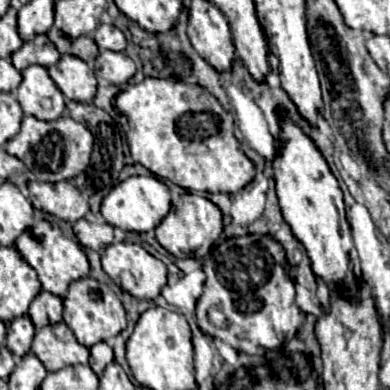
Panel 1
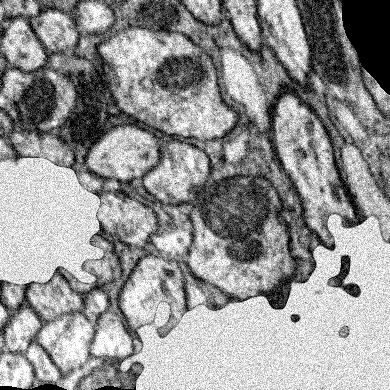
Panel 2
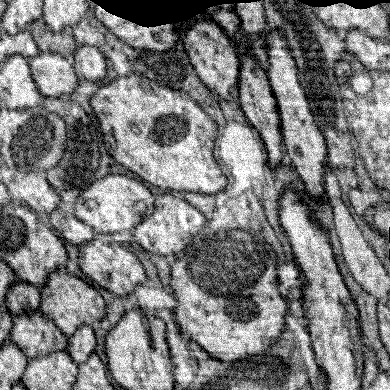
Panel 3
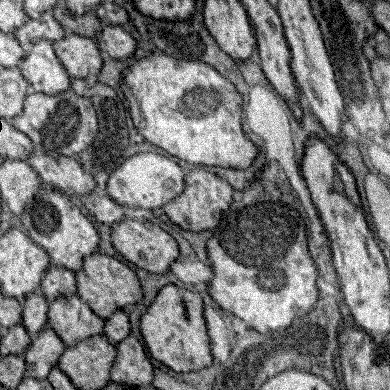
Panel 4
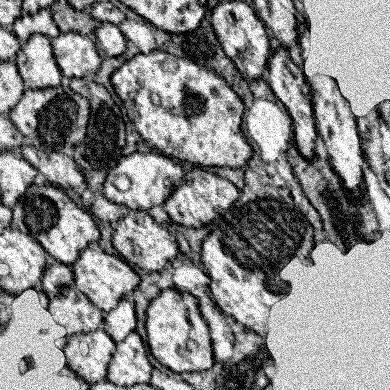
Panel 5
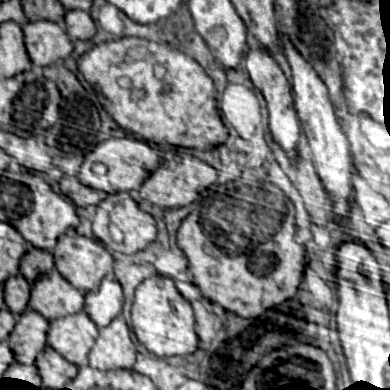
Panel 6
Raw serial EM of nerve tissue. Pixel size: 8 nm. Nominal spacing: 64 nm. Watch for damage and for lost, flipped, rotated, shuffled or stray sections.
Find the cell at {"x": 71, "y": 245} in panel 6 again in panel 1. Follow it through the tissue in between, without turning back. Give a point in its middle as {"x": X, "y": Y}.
{"x": 93, "y": 311}

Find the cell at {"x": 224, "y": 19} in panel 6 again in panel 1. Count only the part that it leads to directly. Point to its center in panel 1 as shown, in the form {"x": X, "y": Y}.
{"x": 209, "y": 29}

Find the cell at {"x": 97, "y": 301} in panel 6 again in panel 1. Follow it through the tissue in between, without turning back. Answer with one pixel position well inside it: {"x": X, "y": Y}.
{"x": 101, "y": 354}

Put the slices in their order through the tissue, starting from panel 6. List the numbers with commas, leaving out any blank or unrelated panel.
6, 5, 3, 4, 2, 1

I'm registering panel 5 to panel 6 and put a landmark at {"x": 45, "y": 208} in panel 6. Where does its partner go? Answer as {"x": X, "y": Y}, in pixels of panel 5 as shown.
{"x": 67, "y": 220}

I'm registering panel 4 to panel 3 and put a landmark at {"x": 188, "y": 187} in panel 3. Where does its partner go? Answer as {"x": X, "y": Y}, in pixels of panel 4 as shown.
{"x": 217, "y": 161}

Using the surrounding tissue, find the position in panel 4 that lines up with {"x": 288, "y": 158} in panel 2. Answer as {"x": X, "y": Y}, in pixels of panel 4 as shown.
{"x": 311, "y": 188}

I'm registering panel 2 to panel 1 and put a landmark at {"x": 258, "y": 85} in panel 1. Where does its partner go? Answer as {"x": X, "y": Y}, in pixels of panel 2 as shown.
{"x": 241, "y": 29}

